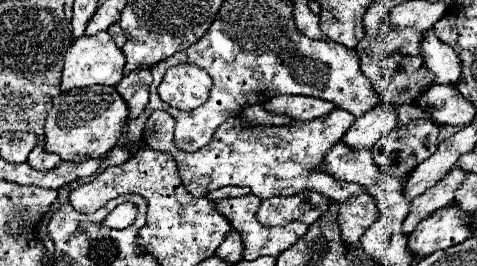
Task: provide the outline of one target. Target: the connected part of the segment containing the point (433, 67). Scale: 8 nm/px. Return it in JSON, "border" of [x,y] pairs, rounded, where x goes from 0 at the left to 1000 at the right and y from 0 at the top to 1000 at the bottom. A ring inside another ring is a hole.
{"border":[[[895,113],[887,128],[887,165],[883,165],[883,211],[895,233],[895,256],[912,278],[908,316],[945,316],[954,323],[966,293],[966,226],[941,180],[929,165],[908,113]]]}

